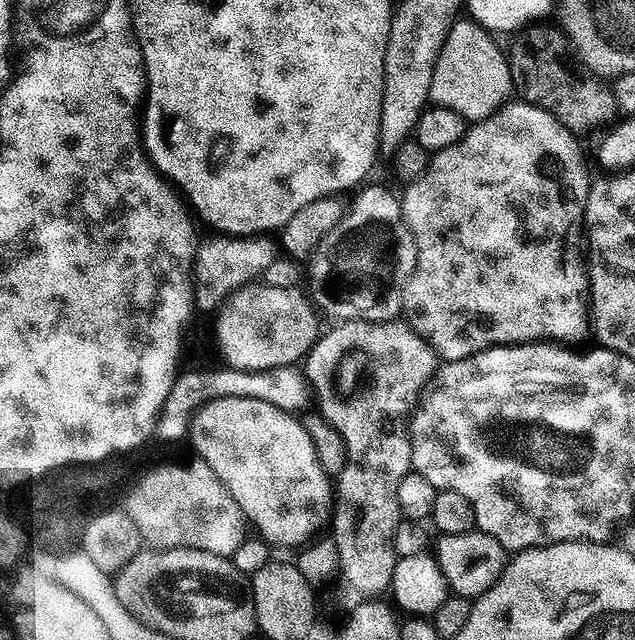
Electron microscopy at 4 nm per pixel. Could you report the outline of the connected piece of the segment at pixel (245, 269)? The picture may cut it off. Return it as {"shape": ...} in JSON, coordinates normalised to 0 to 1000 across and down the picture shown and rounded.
{"shape":[[[337,370],[324,381],[313,384],[306,394],[306,478],[313,488],[332,486],[342,488],[362,463],[372,459],[381,448],[392,448],[428,414],[435,402],[435,380],[425,370]]]}

